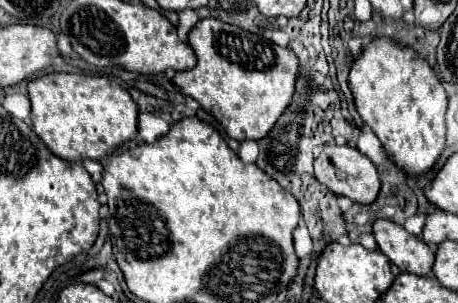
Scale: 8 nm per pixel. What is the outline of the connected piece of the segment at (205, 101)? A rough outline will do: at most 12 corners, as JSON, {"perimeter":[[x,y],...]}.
{"perimeter":[[201,18],[173,82],[229,138],[267,136],[297,56]]}

